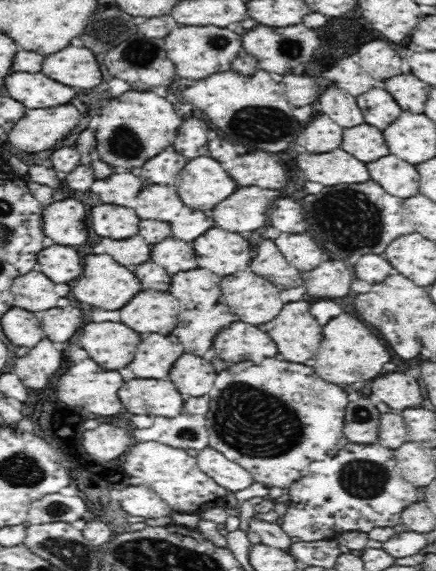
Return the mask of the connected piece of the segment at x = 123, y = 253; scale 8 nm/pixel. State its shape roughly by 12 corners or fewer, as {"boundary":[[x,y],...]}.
{"boundary":[[139,235],[123,241],[103,237],[93,253],[109,253],[125,267],[151,259]]}

